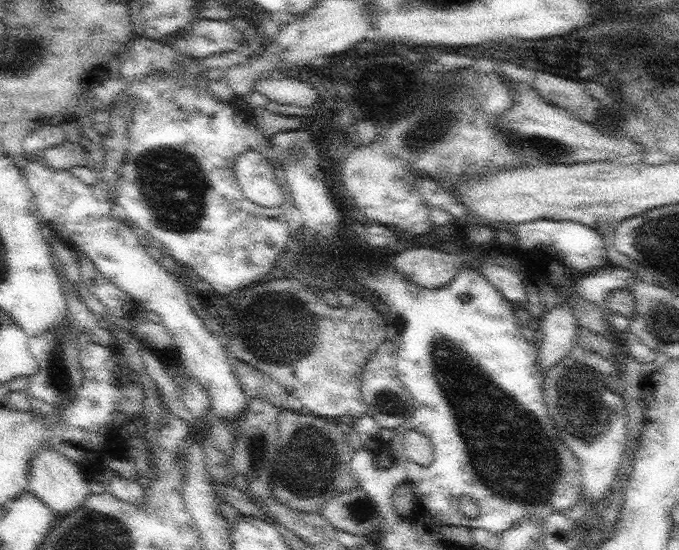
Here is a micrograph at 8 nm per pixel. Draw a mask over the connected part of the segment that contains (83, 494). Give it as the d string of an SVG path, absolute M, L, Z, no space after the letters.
M44 447L32 457L26 489L40 498L54 514L76 511L91 495L90 481L78 463L68 459L64 453L56 451L54 447Z

